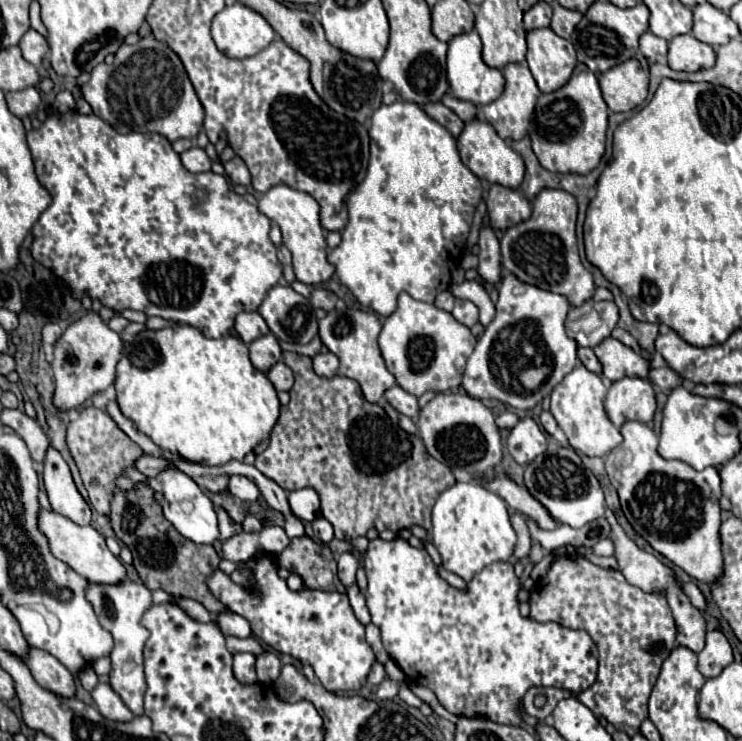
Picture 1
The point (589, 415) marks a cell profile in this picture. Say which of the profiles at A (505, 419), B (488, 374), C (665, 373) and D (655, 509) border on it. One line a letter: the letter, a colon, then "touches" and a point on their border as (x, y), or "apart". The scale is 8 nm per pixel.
A: apart
B: touches (559, 381)
C: apart
D: touches (618, 445)

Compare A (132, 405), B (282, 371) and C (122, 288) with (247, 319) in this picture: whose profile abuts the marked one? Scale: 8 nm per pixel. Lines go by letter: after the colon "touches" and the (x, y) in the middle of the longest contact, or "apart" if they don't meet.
A: touches (240, 337)
B: apart
C: touches (238, 314)

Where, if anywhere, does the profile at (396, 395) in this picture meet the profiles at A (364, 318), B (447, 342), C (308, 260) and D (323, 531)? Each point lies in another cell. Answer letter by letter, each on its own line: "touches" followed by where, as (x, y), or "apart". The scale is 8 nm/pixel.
A: touches (386, 390)
B: touches (406, 390)
C: apart
D: apart

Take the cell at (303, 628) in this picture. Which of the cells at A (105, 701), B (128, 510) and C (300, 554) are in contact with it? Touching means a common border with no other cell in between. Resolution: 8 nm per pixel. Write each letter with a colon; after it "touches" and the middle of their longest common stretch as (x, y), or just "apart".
A: apart
B: touches (211, 592)
C: touches (313, 589)

